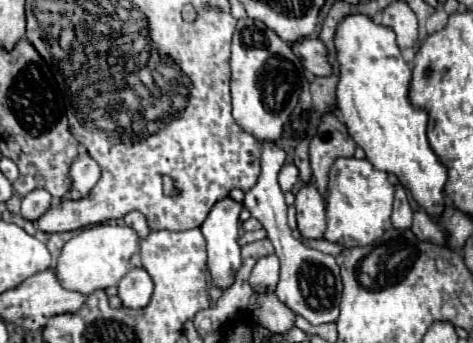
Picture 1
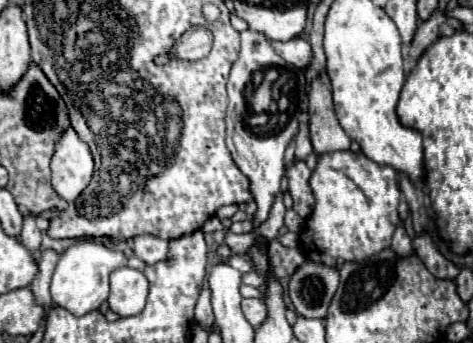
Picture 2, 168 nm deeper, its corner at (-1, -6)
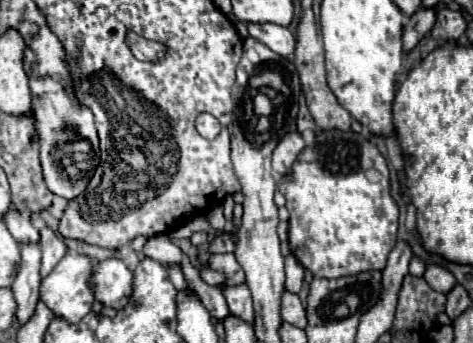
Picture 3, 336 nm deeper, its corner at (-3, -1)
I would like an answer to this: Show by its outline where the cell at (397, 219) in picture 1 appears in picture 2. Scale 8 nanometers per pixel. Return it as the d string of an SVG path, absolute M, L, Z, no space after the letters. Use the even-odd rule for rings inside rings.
M398 221L396 225L396 231L394 231L394 237L392 237L392 249L406 257L412 253L412 241L410 241L410 235L406 233L406 227L404 227L404 221Z

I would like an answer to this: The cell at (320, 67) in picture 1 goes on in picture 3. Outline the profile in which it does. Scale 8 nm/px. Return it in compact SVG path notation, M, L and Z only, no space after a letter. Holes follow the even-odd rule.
M246 24L246 28L248 28L248 34L252 38L262 42L270 50L274 50L276 54L290 56L294 52L296 38L284 26L278 26L278 24Z

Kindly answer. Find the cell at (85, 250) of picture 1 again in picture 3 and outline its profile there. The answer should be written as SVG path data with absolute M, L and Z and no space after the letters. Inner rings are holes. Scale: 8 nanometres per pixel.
M66 254L54 270L40 282L40 298L42 302L52 310L54 316L74 324L80 322L92 308L94 302L94 292L90 288L90 274L92 274L92 260L88 256L80 254Z

